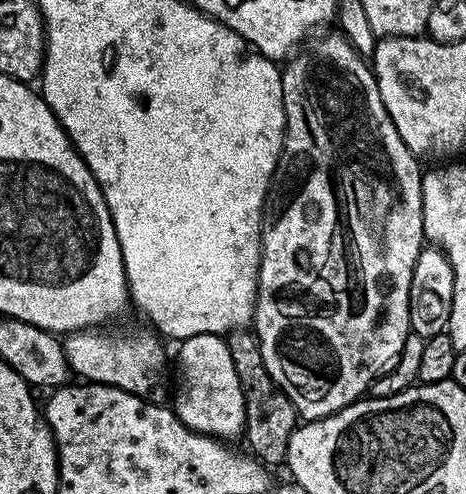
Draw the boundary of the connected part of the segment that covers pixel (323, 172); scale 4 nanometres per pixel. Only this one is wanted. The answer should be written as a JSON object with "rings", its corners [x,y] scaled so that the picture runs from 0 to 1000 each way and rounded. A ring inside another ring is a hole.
{"rings":[[[715,69],[715,73],[695,73],[689,81],[678,81],[646,113],[629,111],[624,119],[607,132],[601,148],[601,164],[605,166],[605,206],[609,209],[609,302],[601,306],[601,326],[592,330],[592,348],[584,354],[584,374],[575,381],[575,399],[567,403],[567,445],[558,453],[558,545],[554,547],[554,579],[549,581],[549,638],[545,642],[545,670],[549,688],[558,694],[558,715],[562,717],[562,733],[571,741],[571,749],[579,757],[579,765],[592,779],[612,794],[622,806],[622,814],[635,824],[637,836],[655,852],[689,850],[695,842],[706,842],[719,834],[732,834],[745,818],[762,818],[796,787],[798,771],[818,759],[858,721],[858,711],[867,704],[871,684],[880,678],[876,654],[880,652],[880,628],[876,626],[876,597],[880,595],[880,571],[888,555],[888,538],[893,524],[901,512],[910,484],[910,451],[906,449],[906,381],[901,377],[901,358],[906,340],[899,340],[895,318],[884,314],[882,304],[871,296],[871,287],[863,287],[863,279],[854,271],[854,263],[845,255],[845,247],[837,239],[837,231],[828,223],[828,215],[820,206],[820,190],[811,190],[811,166],[807,150],[798,144],[792,123],[783,115],[770,113],[760,101],[760,93],[751,93],[751,85],[738,73]],[[764,275],[764,332],[747,336],[738,332],[738,385],[742,385],[742,433],[747,437],[730,437],[730,308],[747,308],[734,304],[730,296],[730,279],[751,279]]]}

